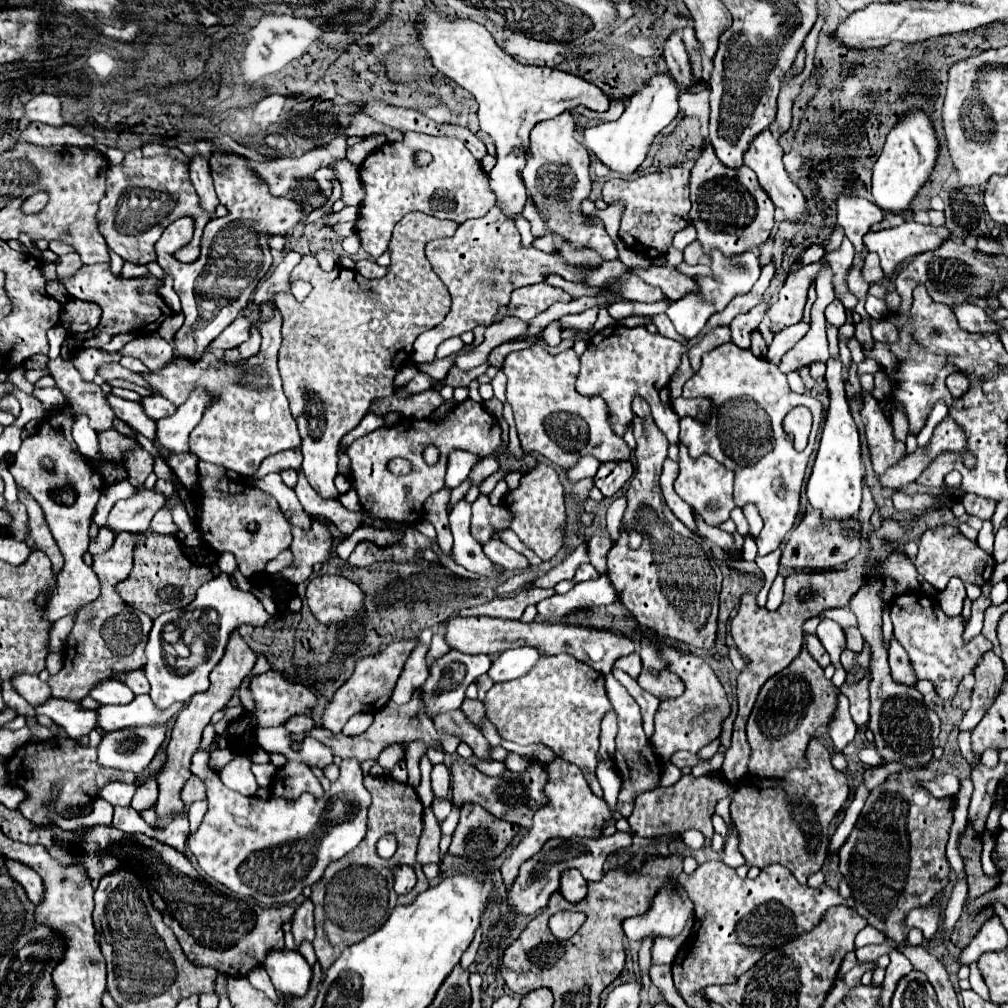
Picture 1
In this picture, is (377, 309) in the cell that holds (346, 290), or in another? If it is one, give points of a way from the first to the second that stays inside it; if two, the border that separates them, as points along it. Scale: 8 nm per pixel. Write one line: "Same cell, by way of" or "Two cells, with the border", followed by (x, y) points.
Same cell, by way of (364, 296)

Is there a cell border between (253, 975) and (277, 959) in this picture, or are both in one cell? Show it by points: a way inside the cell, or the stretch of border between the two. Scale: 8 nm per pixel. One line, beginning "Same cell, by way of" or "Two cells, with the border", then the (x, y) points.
Two cells, with the border (262, 966), (266, 969), (268, 976), (270, 976), (270, 978), (272, 979), (273, 985), (275, 986), (277, 995), (279, 995), (279, 997)

